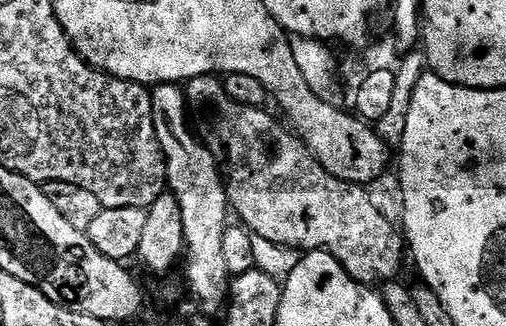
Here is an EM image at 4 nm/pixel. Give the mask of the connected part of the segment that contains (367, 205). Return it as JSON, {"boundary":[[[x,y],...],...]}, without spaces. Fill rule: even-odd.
{"boundary":[[[216,75],[197,76],[183,88],[185,107],[191,113],[196,127],[205,132],[229,132],[225,152],[234,168],[227,172],[227,191],[230,209],[240,223],[253,235],[267,238],[279,246],[291,246],[305,252],[331,254],[347,270],[357,284],[380,286],[386,280],[397,280],[401,263],[407,260],[407,245],[402,233],[379,214],[377,201],[360,184],[348,184],[323,170],[323,166],[296,135],[281,136],[274,142],[274,152],[265,149],[265,139],[273,132],[273,120],[261,108],[248,108],[235,102],[227,94],[224,83]]]}

